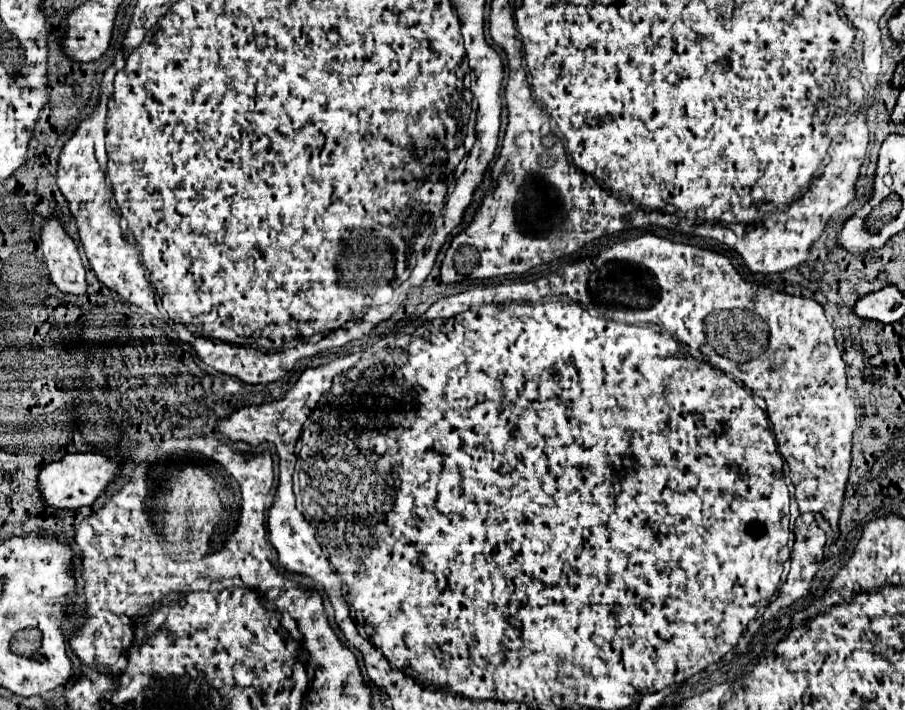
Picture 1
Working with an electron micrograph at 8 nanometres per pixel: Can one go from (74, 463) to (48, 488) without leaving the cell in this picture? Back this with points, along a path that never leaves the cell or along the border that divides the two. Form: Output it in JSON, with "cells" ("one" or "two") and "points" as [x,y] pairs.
{"cells":"one","points":[[63,478]]}

